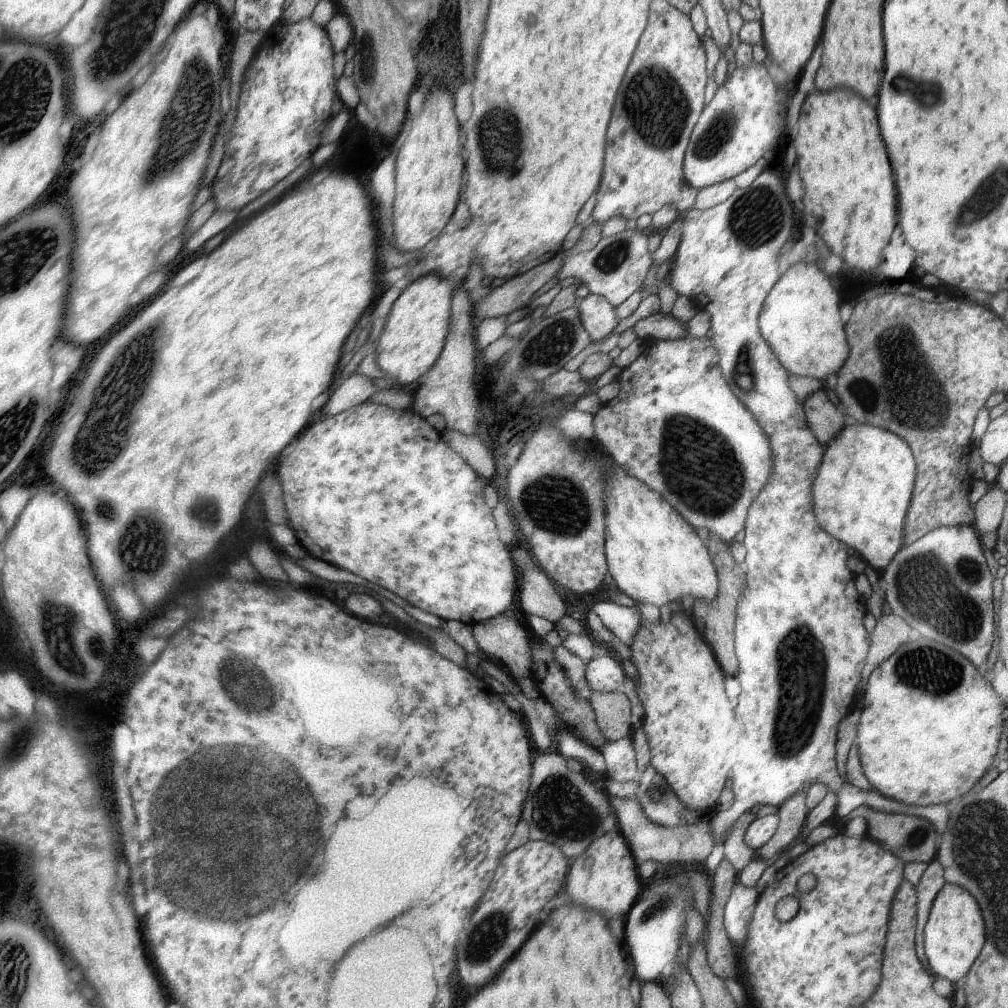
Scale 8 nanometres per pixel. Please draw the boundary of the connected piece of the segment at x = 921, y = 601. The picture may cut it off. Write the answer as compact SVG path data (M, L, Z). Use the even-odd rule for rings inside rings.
M964 524L938 527L915 543L903 546L891 563L883 568L880 586L884 590L885 600L896 616L903 618L912 628L916 628L922 637L956 649L976 667L982 669L982 664L988 664L996 638L992 582L994 576L988 570L978 532L974 530L973 525Z

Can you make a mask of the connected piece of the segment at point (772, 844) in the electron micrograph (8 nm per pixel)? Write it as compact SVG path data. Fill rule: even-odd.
M806 790L798 791L786 803L779 806L777 815L780 819L780 832L776 832L776 836L772 836L772 840L768 840L764 848L756 851L758 856L770 858L768 860L775 859L786 852L794 840L797 840L802 824L809 813L805 800Z

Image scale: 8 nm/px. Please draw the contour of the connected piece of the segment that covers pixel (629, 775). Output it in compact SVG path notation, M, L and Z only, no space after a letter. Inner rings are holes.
M631 735L615 741L607 741L597 749L605 758L610 780L621 783L637 780L637 760Z

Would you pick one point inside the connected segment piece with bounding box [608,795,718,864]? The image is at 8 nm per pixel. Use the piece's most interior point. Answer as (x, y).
(691, 844)

